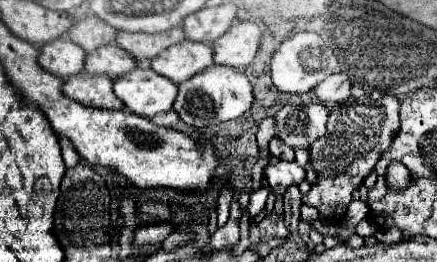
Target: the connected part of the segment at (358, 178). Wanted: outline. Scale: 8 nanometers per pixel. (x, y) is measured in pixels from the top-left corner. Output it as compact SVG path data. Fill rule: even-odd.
M392 93L372 99L370 95L350 99L330 111L328 131L314 147L310 147L312 167L318 173L318 183L312 185L310 193L302 197L304 203L316 207L320 217L340 219L352 201L352 191L374 171L374 165L388 151L400 129L400 99Z

